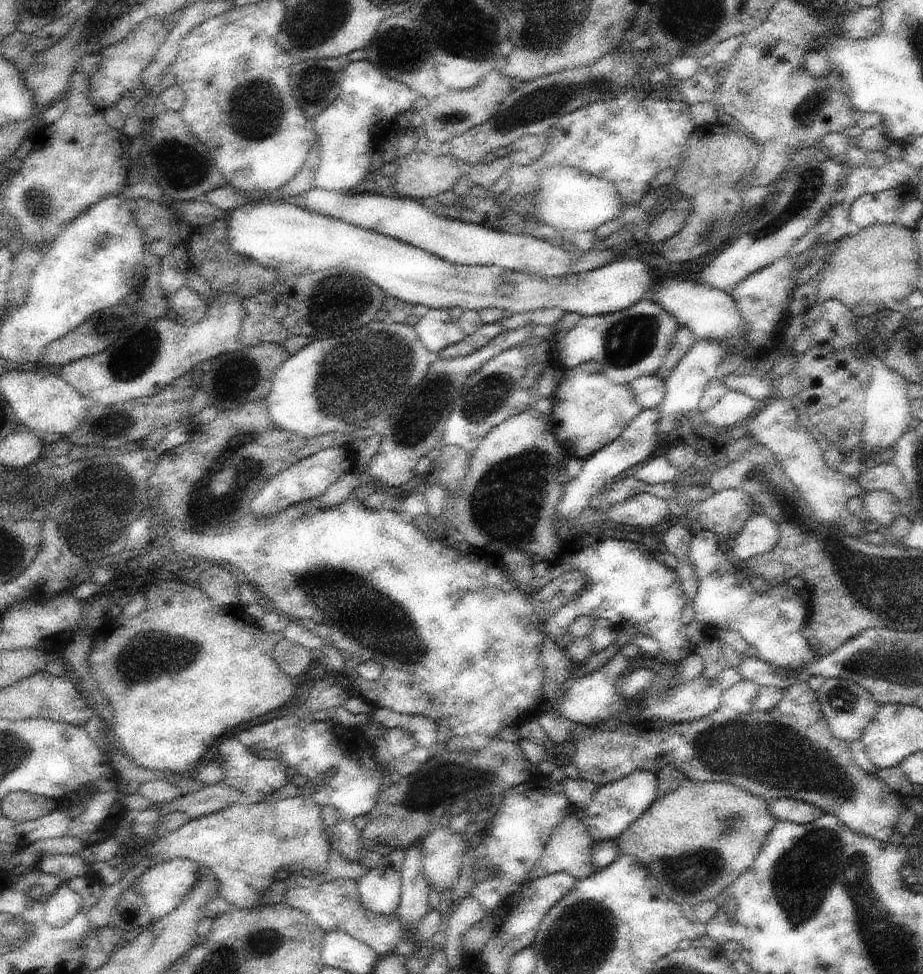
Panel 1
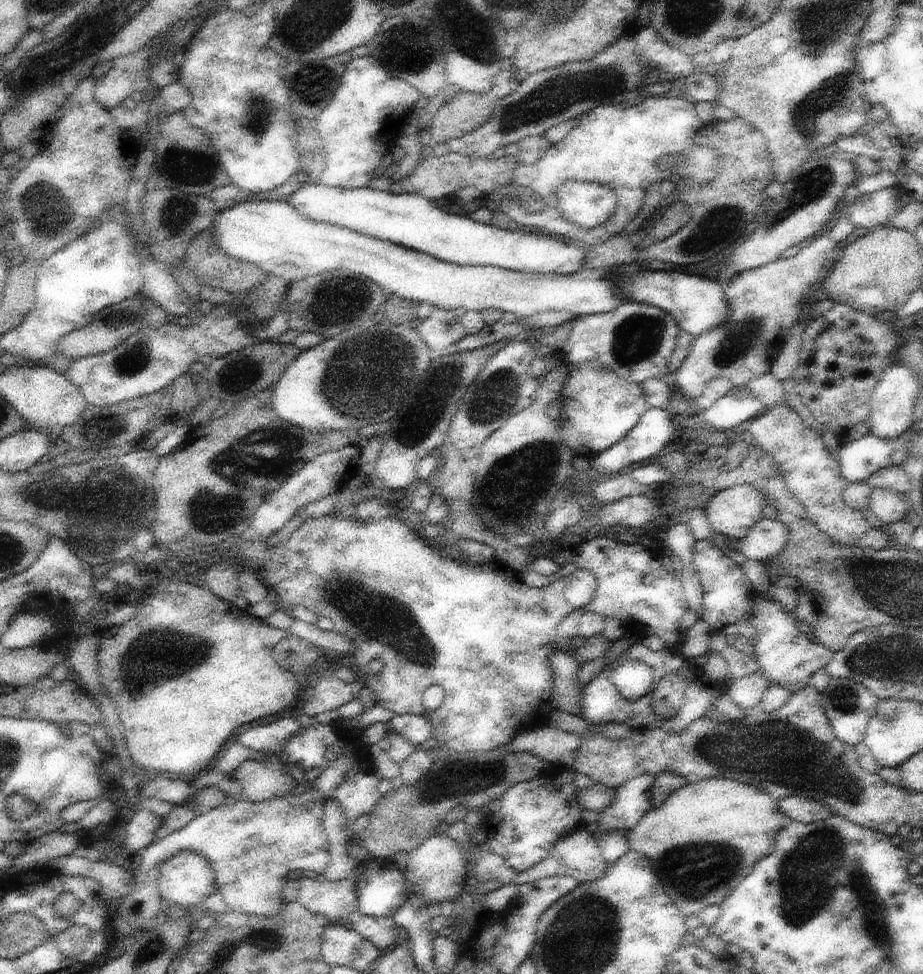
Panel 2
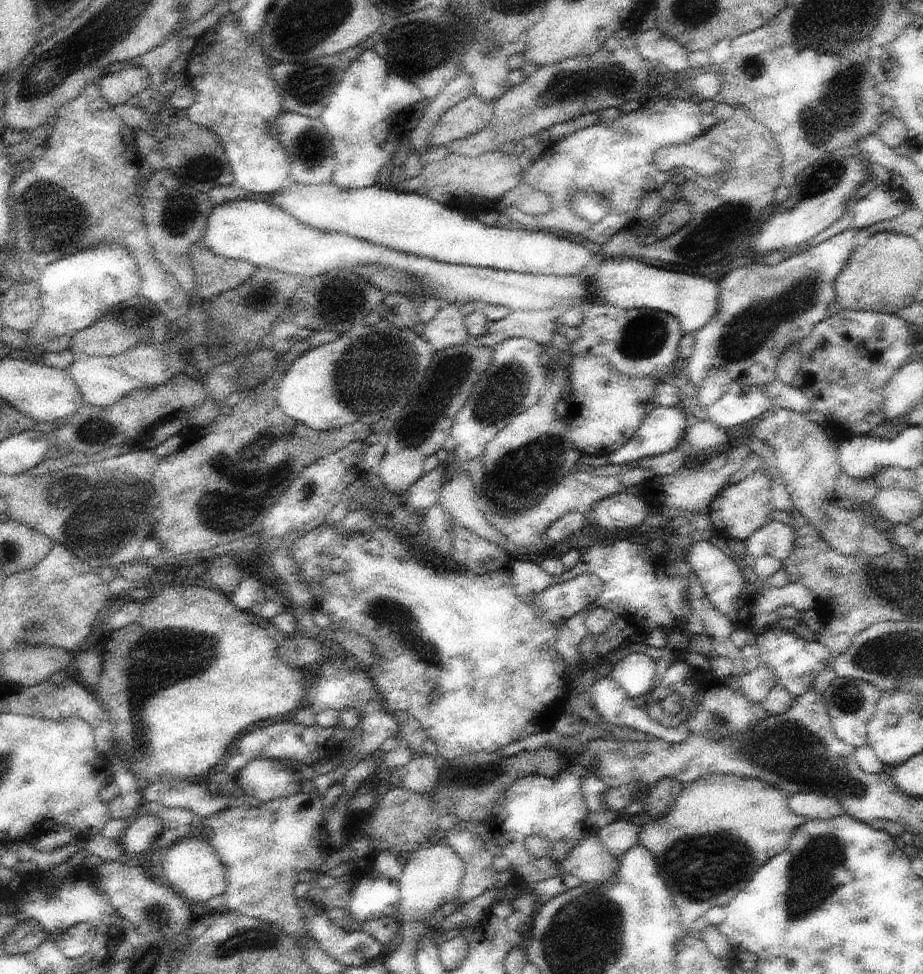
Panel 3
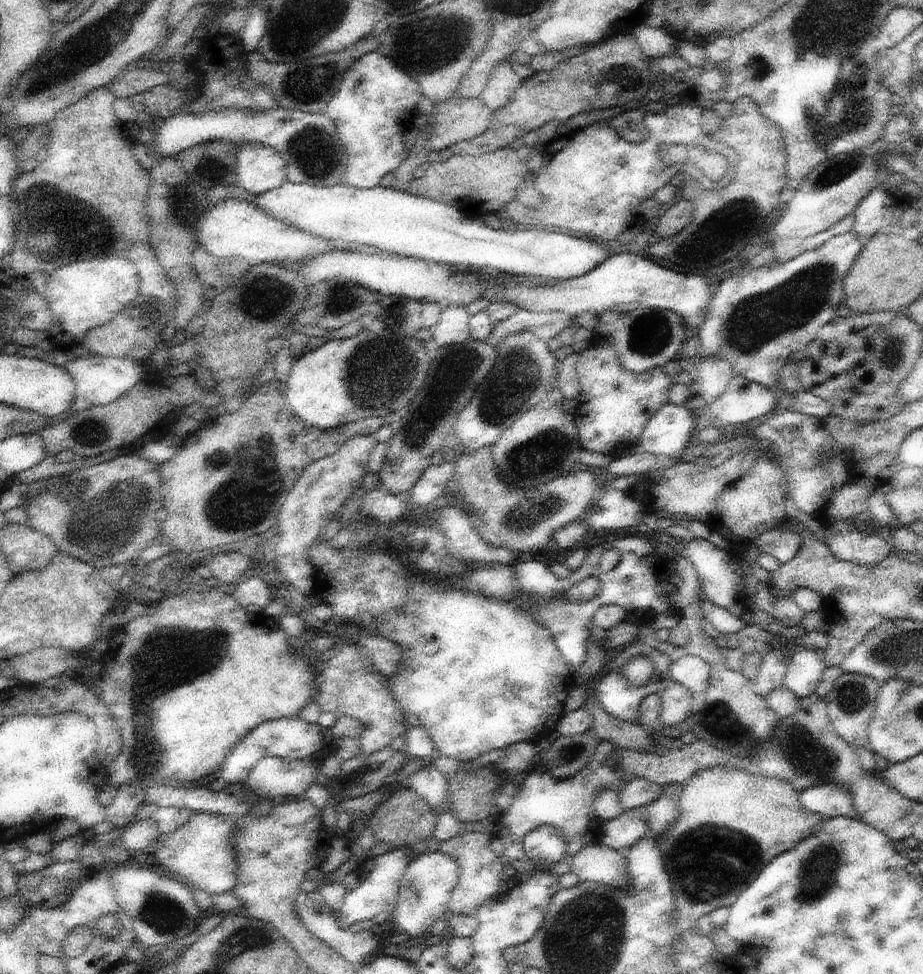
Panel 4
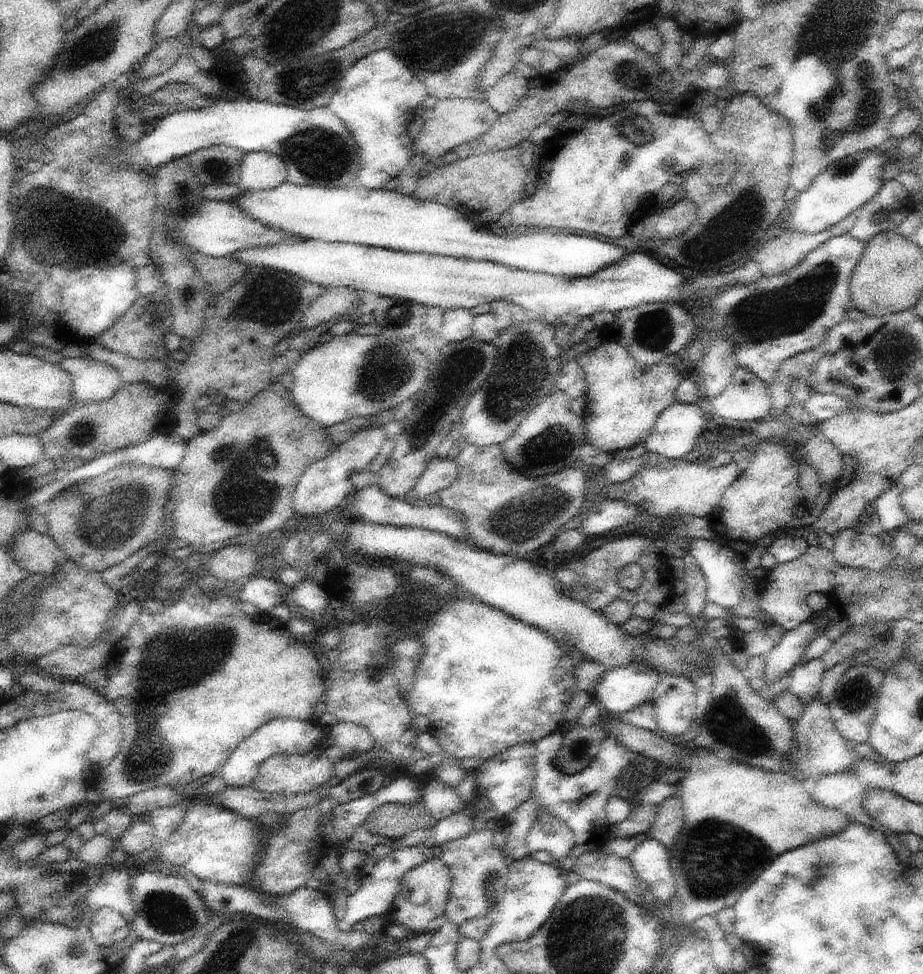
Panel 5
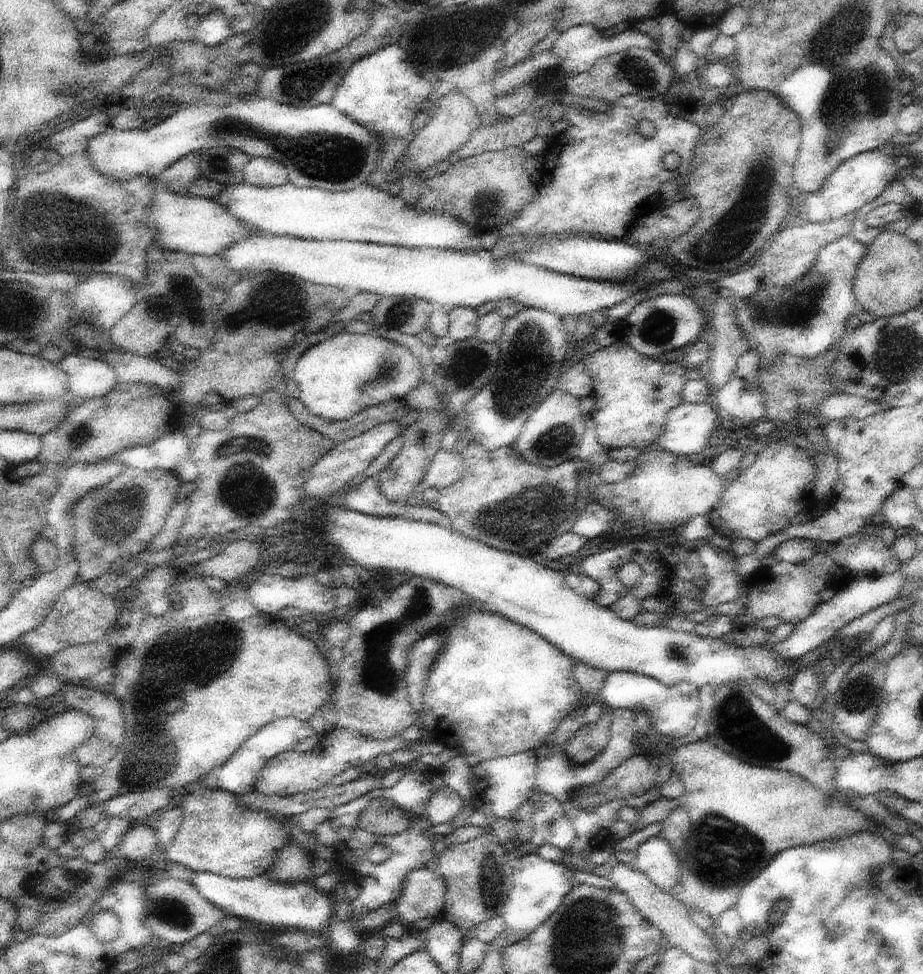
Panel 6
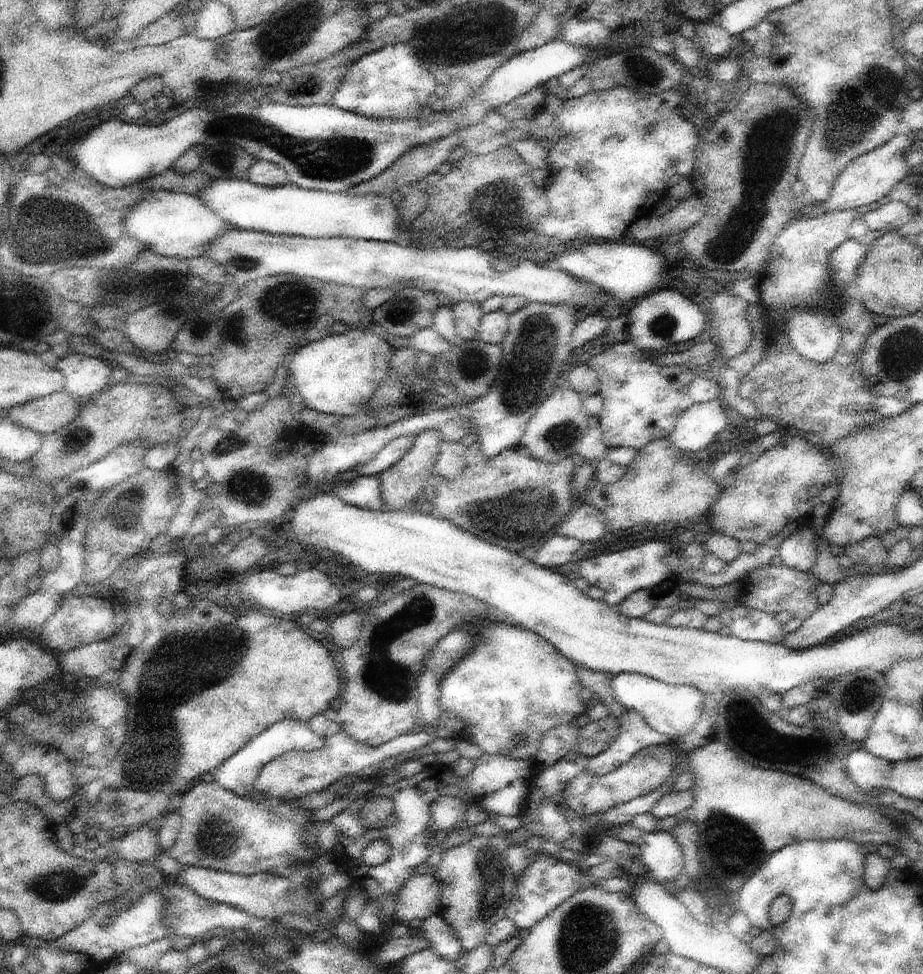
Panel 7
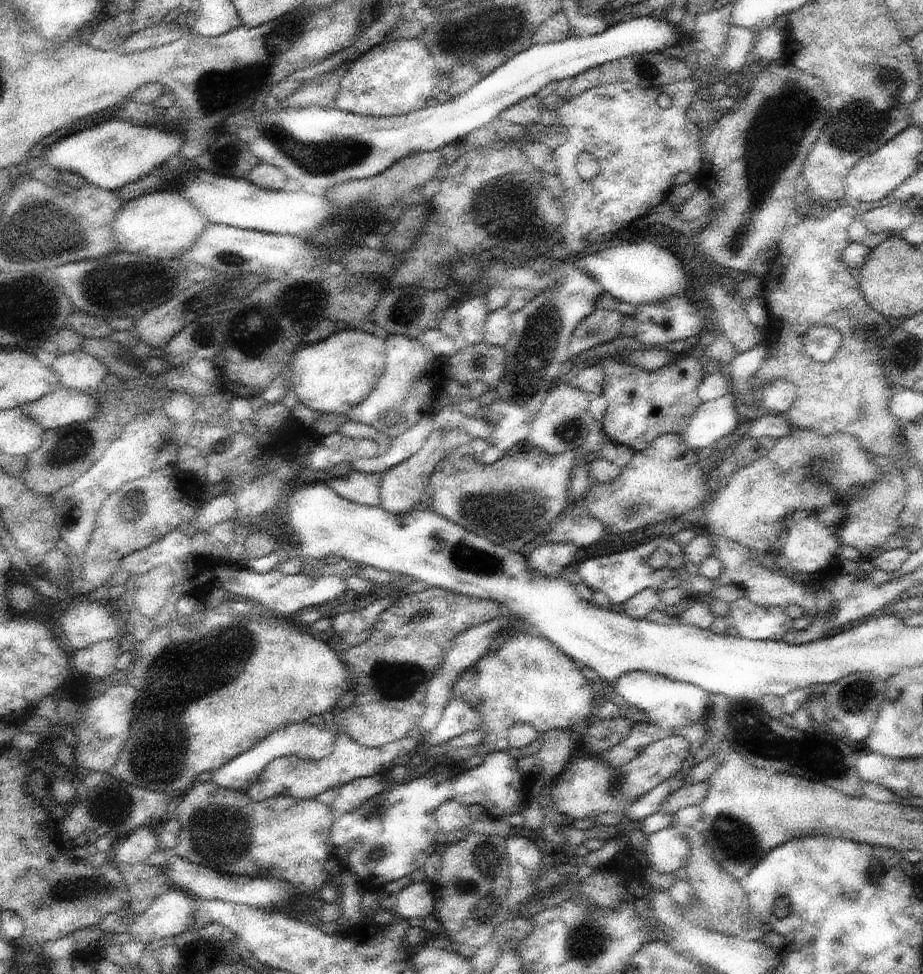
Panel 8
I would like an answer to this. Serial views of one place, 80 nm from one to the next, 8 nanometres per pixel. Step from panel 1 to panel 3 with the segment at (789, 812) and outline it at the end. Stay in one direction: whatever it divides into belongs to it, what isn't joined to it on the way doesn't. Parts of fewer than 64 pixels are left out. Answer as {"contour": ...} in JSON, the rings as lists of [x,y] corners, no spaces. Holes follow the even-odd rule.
{"contour":[[[816,791],[792,795],[789,798],[789,807],[794,813],[809,819],[831,819],[846,814],[840,801]]]}

